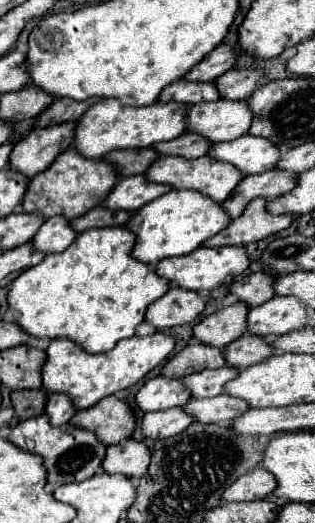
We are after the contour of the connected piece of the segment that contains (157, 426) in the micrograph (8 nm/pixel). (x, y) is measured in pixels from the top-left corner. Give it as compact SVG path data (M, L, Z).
M173 407L167 411L155 411L147 413L141 423L141 431L147 439L167 439L173 435L179 435L191 425L191 417L181 407Z

